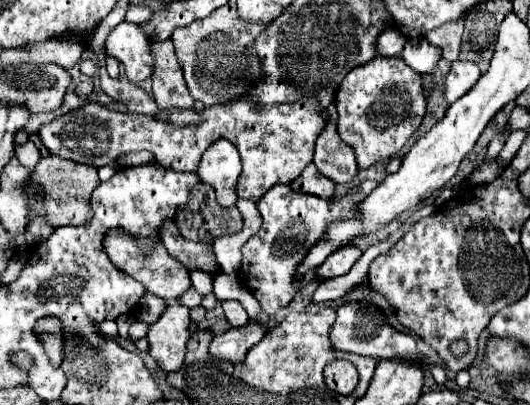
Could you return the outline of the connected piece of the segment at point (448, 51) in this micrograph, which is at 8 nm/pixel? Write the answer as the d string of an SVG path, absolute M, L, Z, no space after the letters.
M465 19L449 21L429 33L425 33L425 39L431 45L437 45L443 49L443 59L447 61L457 61L459 57L459 47L461 47L461 33L464 31Z

